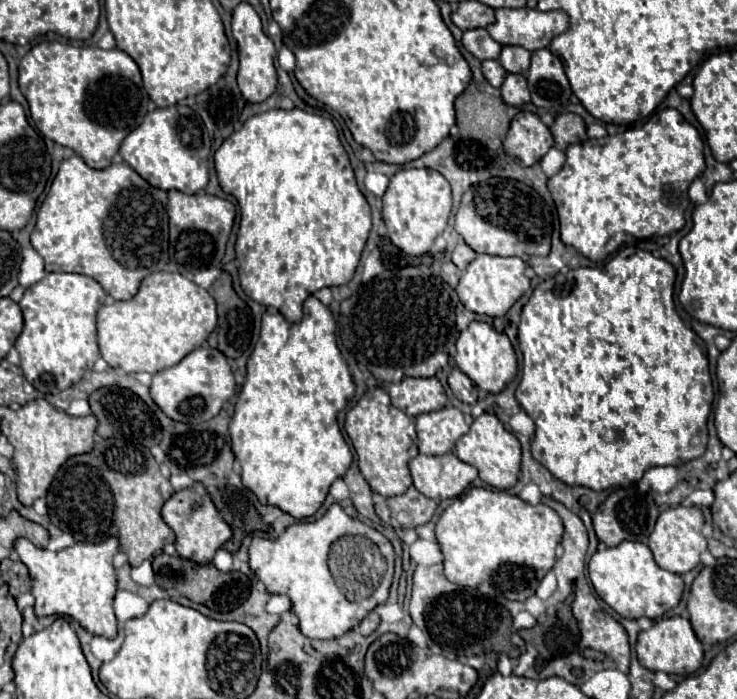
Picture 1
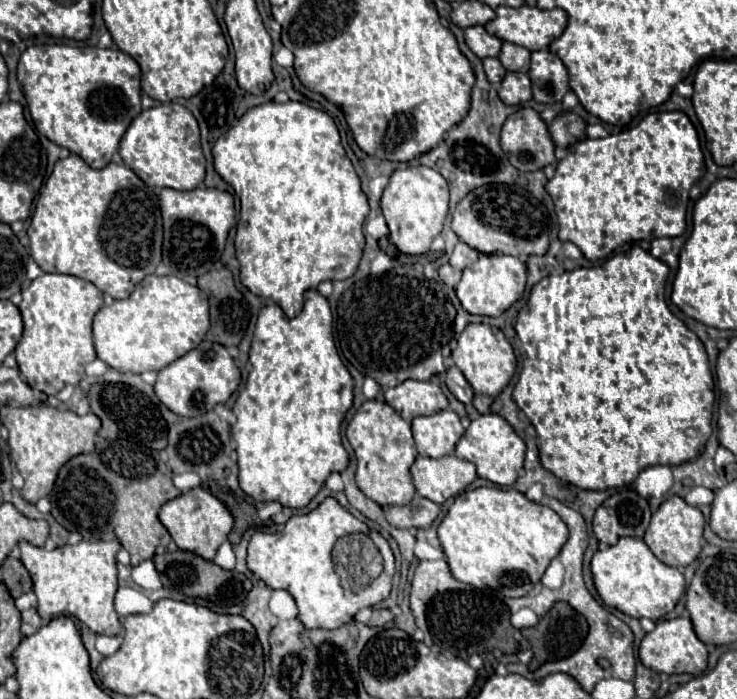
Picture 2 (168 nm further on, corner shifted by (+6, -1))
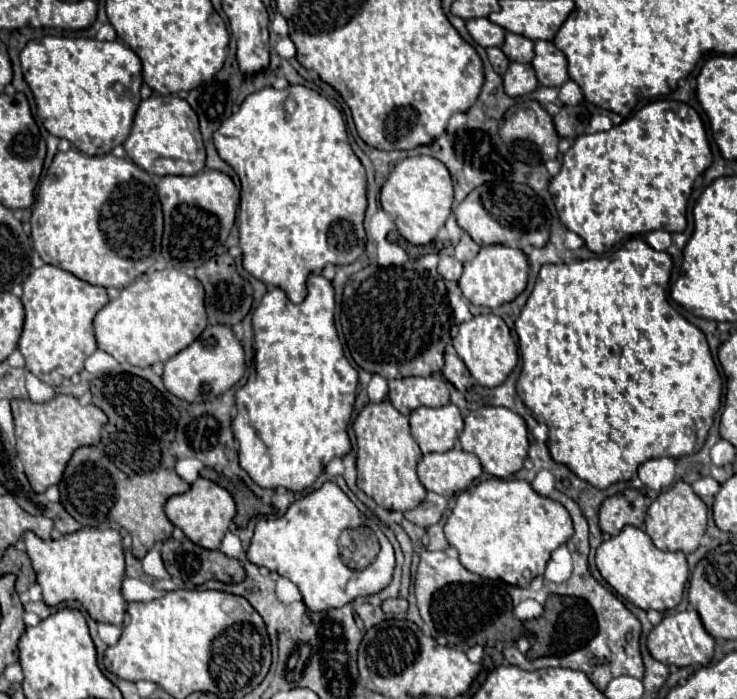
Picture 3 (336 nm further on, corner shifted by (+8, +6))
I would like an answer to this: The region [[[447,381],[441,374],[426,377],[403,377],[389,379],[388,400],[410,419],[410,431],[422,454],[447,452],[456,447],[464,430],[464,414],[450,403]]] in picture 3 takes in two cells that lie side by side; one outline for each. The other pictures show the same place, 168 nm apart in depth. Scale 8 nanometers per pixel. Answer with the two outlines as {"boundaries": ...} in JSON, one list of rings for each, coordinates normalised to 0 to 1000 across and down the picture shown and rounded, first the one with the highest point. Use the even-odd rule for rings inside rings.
{"boundaries":[[[[598,535],[528,542],[526,572],[539,588],[552,594],[570,581],[604,581],[611,577],[605,548]]],[[[615,577],[592,584],[570,581],[555,591],[556,617],[573,649],[607,647],[619,639],[630,615],[630,592]]]]}

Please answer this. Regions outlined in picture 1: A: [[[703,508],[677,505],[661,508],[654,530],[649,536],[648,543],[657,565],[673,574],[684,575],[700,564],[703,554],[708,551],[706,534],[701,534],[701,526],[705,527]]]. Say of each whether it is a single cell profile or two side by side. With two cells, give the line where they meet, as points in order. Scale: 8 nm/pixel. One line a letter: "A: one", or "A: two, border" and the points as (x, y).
A: one

